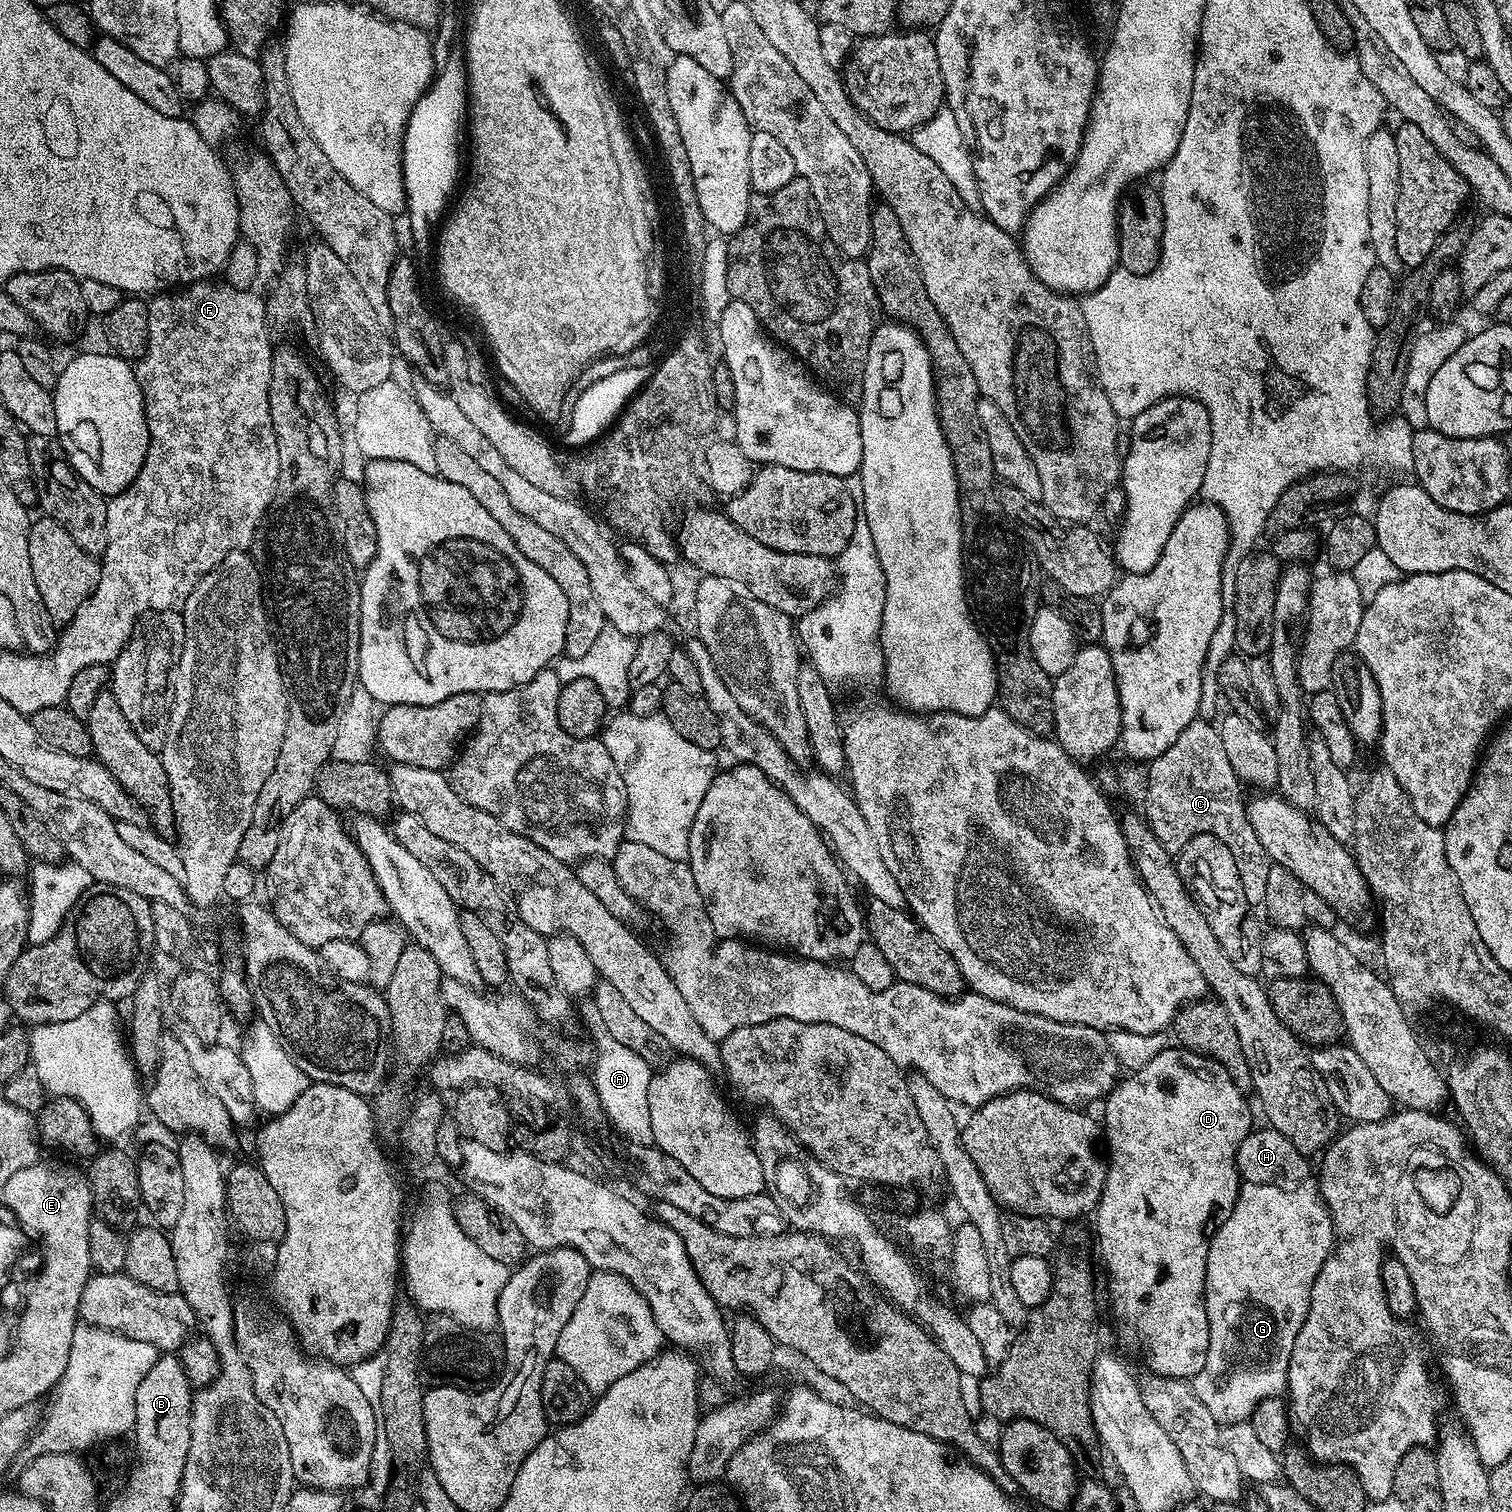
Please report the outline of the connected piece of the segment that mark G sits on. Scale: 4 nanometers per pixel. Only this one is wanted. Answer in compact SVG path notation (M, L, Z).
M1241 1183L1230 1218L1216 1229L1208 1245L1204 1278L1204 1305L1209 1326L1206 1366L1190 1383L1194 1394L1221 1424L1248 1420L1262 1398L1279 1396L1288 1385L1288 1349L1308 1317L1310 1290L1318 1270L1336 1242L1332 1219L1315 1183L1279 1188L1273 1184Z

